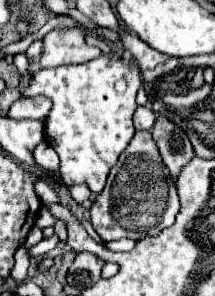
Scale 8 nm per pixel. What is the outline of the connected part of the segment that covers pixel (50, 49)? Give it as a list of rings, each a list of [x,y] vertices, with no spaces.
[[[51,29],[43,39],[41,67],[79,65],[101,55],[99,47],[87,43],[83,29]]]

